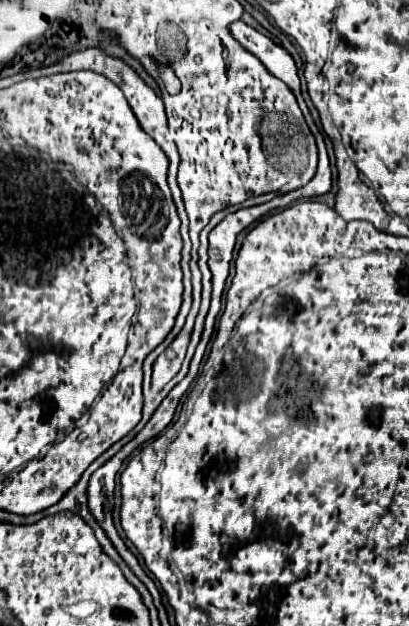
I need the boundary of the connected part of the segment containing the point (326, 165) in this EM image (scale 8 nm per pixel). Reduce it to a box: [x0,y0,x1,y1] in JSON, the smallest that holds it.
[284,121,332,207]

